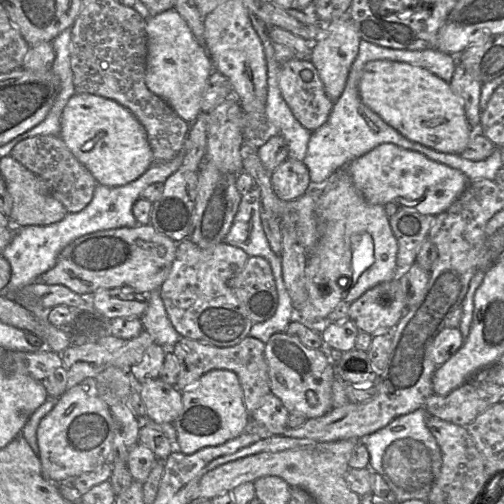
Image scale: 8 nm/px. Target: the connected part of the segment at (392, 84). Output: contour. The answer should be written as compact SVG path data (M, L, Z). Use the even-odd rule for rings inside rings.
M391 60L370 61L363 69L359 83L359 94L366 106L412 141L419 142L439 152L452 154L462 154L469 144L472 127L468 122L460 98L452 90L450 82L426 68Z

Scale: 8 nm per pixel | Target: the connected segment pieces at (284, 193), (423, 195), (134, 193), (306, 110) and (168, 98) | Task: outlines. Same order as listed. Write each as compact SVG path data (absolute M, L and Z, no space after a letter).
M286 159L273 172L271 183L275 194L284 201L304 195L310 184L310 173L303 161Z
M383 143L346 165L354 185L370 204L395 202L434 216L446 211L465 191L470 180L459 169L432 160L421 152Z
M184 148L172 160L153 163L138 179L123 186L109 187L97 184L91 201L79 212L68 212L62 220L49 225L27 225L17 228L1 253L11 266L11 277L3 291L4 296L23 303L19 295L24 289L24 280L39 281L43 273L55 266L60 252L75 239L99 230L135 227L138 223L132 212L133 204L142 197L147 186L156 182L164 183L182 166L183 160Z
M309 58L284 62L280 69L279 88L293 115L306 129L314 131L327 121L334 103L327 96L319 73Z
M173 8L146 19L146 85L191 124L201 111L203 92L214 67L206 48L193 36L185 19Z

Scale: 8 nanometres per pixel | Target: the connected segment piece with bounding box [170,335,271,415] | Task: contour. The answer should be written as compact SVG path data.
M251 335L245 337L240 343L229 347L217 347L209 343L181 337L170 350L179 363L179 374L174 386L181 392L212 369L231 370L237 375L249 415L261 405L263 398L271 392L268 364L264 353L265 343Z

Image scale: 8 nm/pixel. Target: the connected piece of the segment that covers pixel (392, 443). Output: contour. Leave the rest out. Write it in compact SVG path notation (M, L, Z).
M420 407L394 418L385 427L368 434L363 441L370 455L369 467L379 473L396 496L397 503L411 499L427 501L442 465L440 447L426 425L430 414Z

